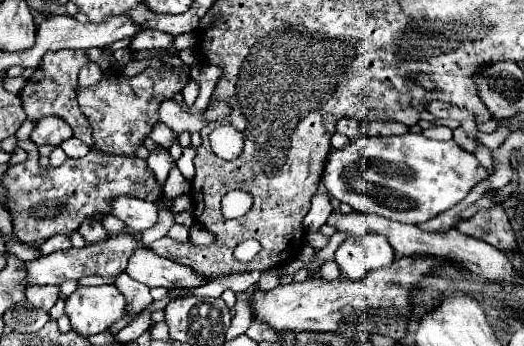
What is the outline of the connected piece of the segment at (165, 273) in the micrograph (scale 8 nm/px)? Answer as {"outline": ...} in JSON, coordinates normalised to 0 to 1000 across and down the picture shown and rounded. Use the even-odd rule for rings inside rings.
{"outline":[[[284,720],[258,725],[258,737],[250,737],[246,766],[242,766],[242,789],[261,812],[281,818],[281,829],[319,829],[319,835],[380,829],[380,824],[406,812],[410,801],[414,806],[437,801],[437,795],[376,789],[365,772],[353,772],[353,766],[334,760],[326,749],[303,743]]]}

